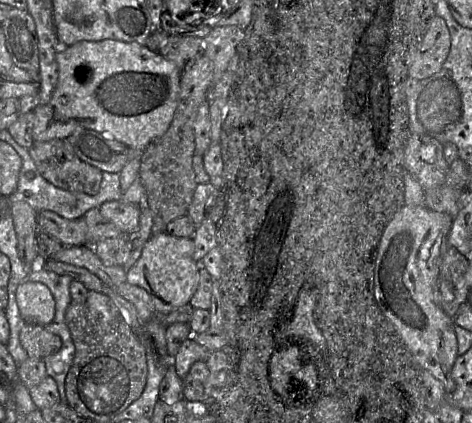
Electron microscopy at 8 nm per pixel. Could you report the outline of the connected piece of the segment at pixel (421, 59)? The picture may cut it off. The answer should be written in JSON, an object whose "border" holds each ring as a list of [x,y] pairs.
{"border":[[[435,16],[418,50],[413,54],[409,77],[421,80],[439,72],[451,48],[451,36],[444,19]]]}

